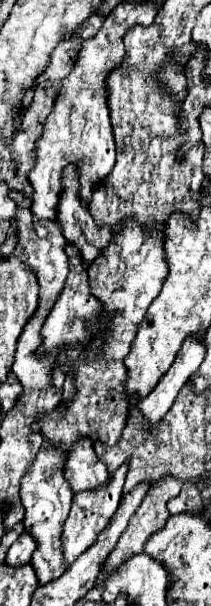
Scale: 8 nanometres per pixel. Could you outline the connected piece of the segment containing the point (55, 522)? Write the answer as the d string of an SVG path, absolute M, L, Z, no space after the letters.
M43 442L29 474L25 474L25 478L21 480L21 500L25 502L25 510L27 510L23 518L23 526L25 526L25 532L29 532L37 542L37 550L33 552L31 560L41 586L45 582L51 582L53 578L59 578L67 568L67 566L61 566L59 538L61 538L61 526L65 524L65 518L71 508L73 492L69 490L69 484L63 478L63 460L65 458L59 448Z

